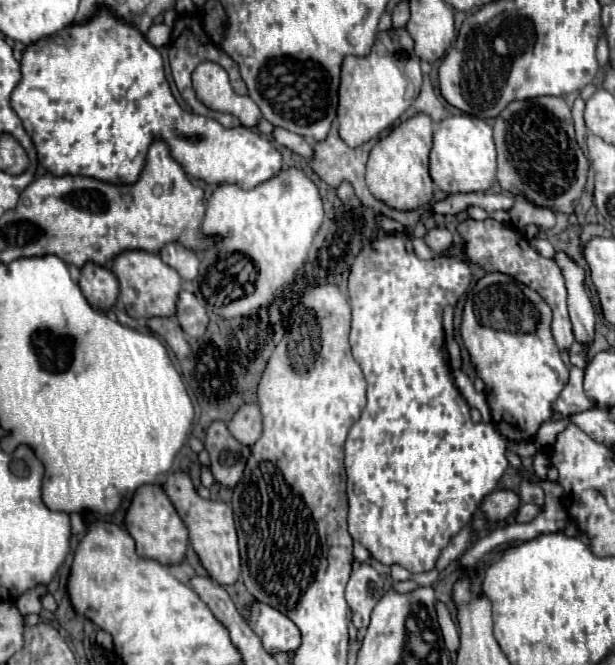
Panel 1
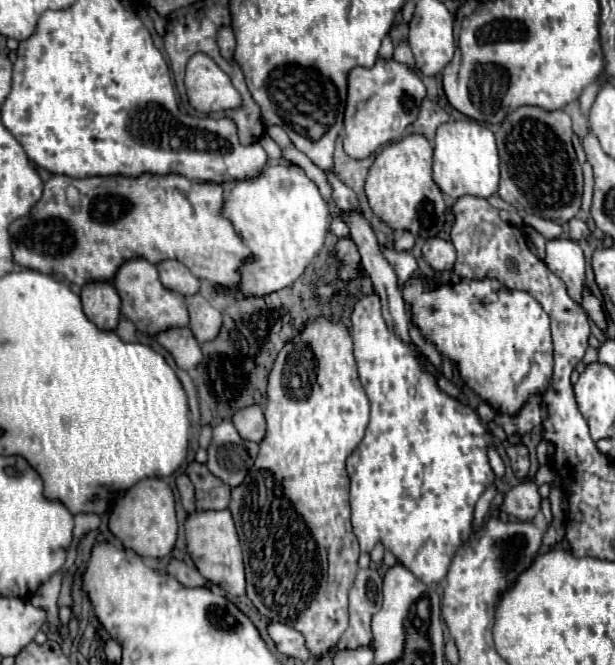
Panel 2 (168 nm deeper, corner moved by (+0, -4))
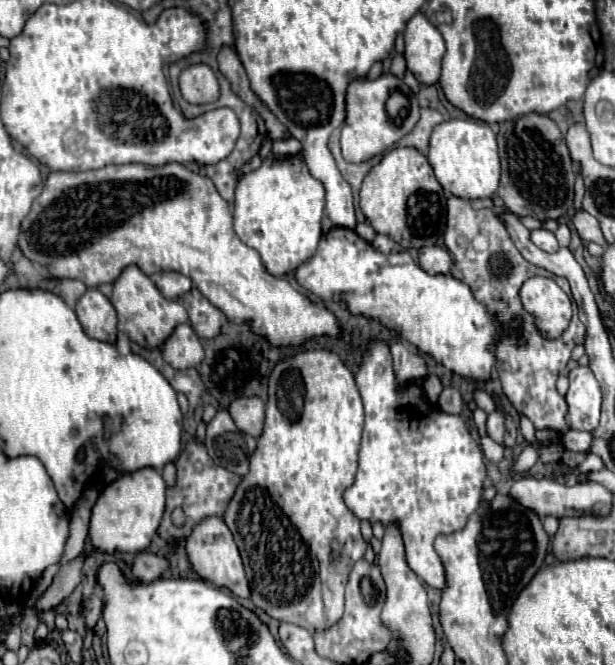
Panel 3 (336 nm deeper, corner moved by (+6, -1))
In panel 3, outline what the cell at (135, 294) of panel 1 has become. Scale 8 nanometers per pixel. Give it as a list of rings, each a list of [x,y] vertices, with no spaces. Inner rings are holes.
[[[127,266],[119,274],[119,278],[113,284],[111,302],[117,310],[119,330],[145,348],[161,346],[163,340],[173,332],[173,328],[177,324],[189,322],[189,316],[187,316],[187,310],[183,308],[183,304],[179,300],[167,300],[157,290],[157,286],[151,282],[151,278],[145,272],[141,272],[137,266]]]

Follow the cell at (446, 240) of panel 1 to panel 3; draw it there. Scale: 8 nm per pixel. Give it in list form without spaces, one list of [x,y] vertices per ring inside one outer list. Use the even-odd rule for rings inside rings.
[[[423,246],[419,248],[419,266],[429,274],[449,274],[451,256],[443,246]]]

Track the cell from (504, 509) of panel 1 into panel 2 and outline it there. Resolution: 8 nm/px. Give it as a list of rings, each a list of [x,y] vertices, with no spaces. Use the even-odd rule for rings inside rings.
[[[523,481],[507,491],[501,509],[519,521],[529,521],[539,513],[541,501],[543,497],[539,495],[539,487],[533,481]]]

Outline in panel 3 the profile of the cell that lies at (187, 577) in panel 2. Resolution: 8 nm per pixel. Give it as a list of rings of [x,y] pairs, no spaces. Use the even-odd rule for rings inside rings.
[[[141,552],[133,560],[133,578],[135,580],[139,578],[141,582],[153,582],[167,570],[169,570],[169,562],[153,552]]]

